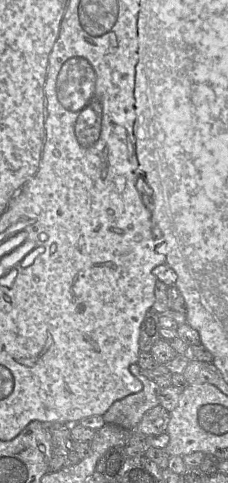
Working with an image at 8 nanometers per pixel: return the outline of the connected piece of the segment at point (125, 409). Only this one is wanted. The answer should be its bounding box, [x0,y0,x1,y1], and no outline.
[103,364,159,430]

